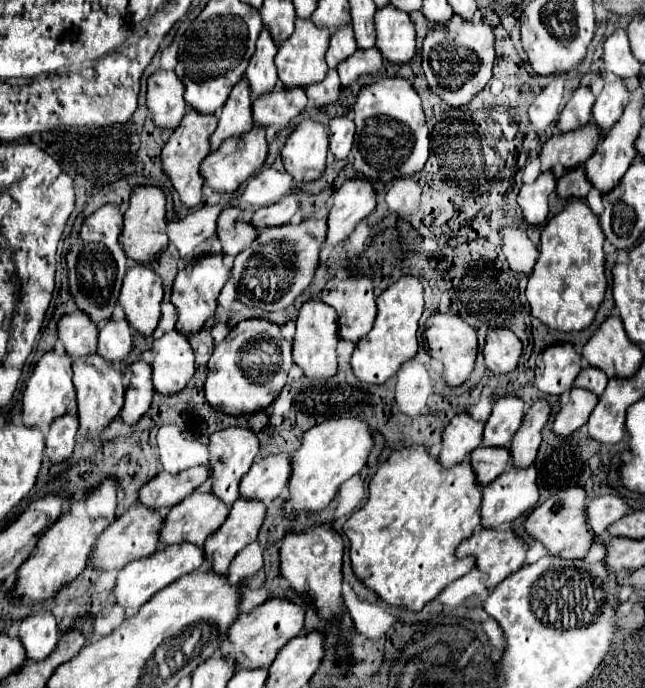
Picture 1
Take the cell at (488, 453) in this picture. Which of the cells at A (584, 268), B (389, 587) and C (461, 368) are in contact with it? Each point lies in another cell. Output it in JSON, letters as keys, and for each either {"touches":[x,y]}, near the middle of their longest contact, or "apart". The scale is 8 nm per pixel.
{"A":"apart","B":{"touches":[474,474]},"C":"apart"}

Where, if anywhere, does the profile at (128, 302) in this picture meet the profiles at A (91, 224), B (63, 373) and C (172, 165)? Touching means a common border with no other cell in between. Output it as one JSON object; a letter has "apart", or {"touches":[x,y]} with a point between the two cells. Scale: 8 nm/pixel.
{"A":{"touches":[122,281]},"B":"apart","C":"apart"}

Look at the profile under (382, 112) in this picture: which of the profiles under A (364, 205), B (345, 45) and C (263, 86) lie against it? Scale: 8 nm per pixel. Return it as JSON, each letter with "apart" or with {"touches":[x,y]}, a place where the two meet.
{"A":{"touches":[368,179]},"B":"apart","C":"apart"}

